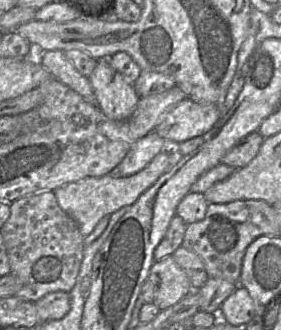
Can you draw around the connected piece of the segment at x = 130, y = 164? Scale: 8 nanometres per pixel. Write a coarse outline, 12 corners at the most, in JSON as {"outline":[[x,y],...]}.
{"outline":[[152,131],[136,141],[109,174],[127,177],[144,169],[165,146]]}

